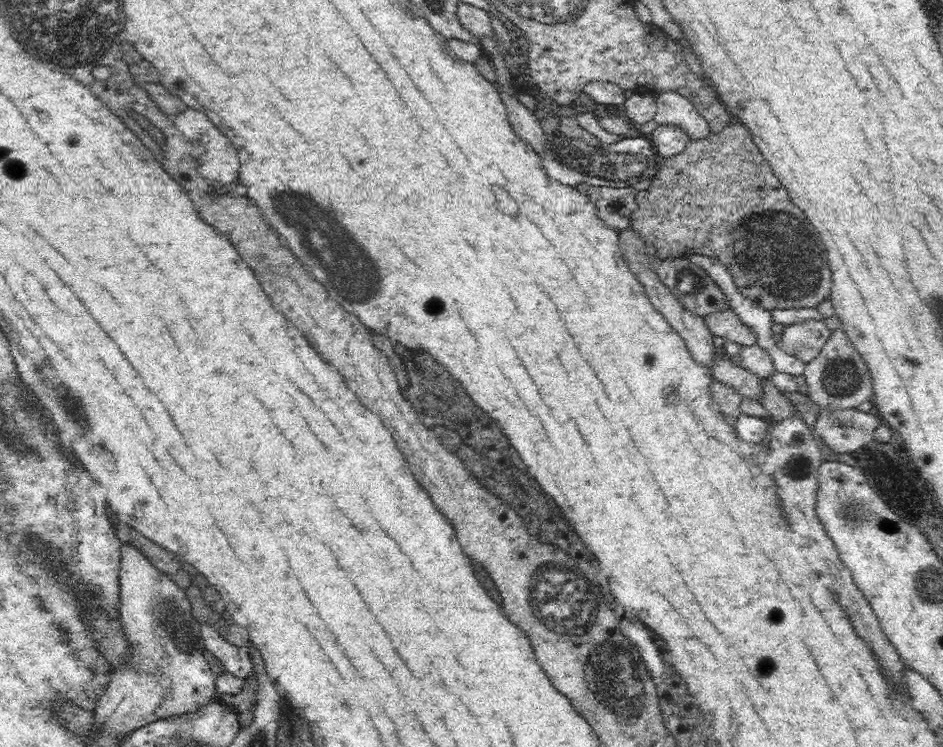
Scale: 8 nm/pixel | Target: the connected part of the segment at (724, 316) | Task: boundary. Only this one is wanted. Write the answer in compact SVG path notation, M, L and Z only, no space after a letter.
M731 309L715 310L704 316L704 322L714 336L721 336L726 342L738 342L744 346L755 344L756 335L737 317Z

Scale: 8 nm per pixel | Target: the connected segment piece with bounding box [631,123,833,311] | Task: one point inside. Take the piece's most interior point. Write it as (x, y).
(719, 197)

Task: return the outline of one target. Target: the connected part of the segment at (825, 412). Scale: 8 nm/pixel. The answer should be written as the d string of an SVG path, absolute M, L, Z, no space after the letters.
M856 407L847 409L820 408L814 434L820 436L826 446L840 454L856 452L876 438L883 419L874 412L862 412Z

